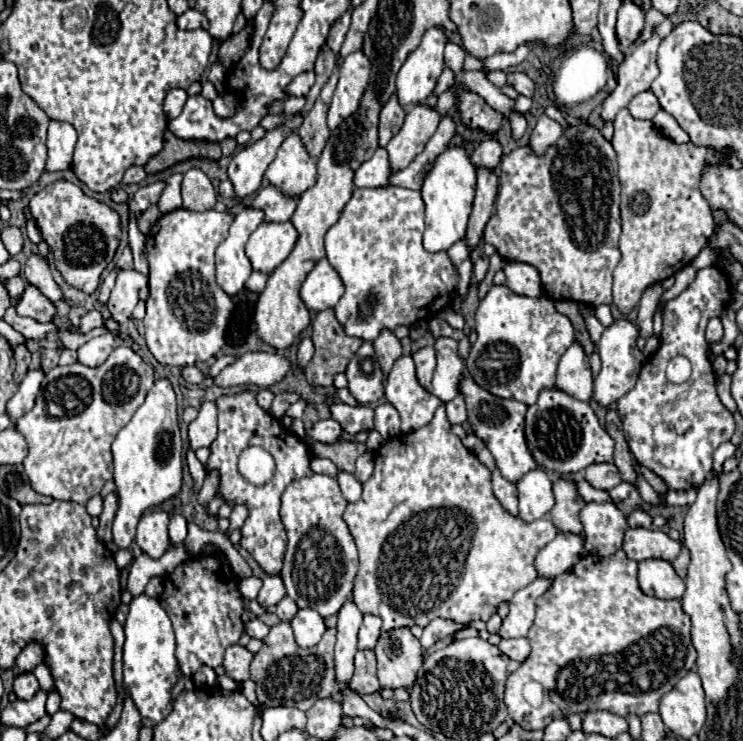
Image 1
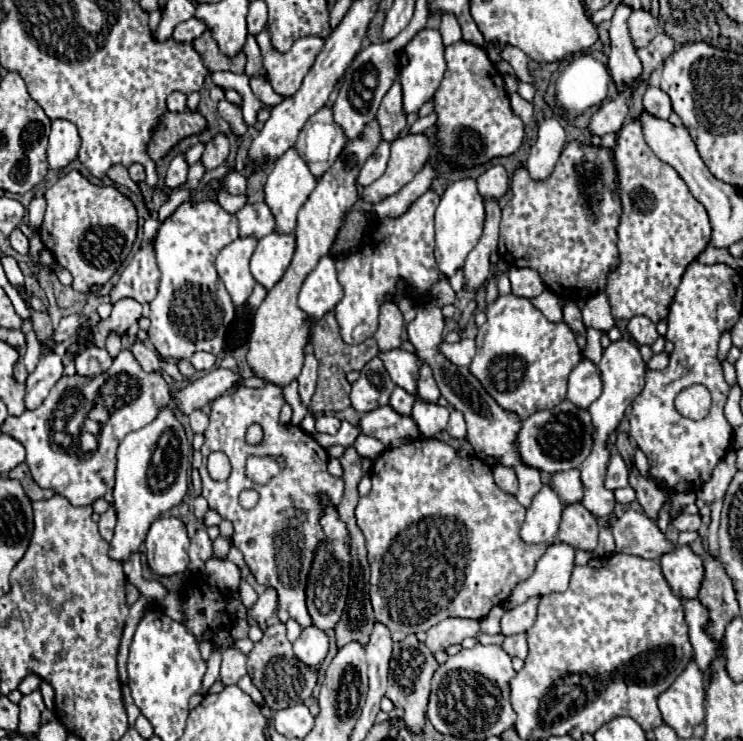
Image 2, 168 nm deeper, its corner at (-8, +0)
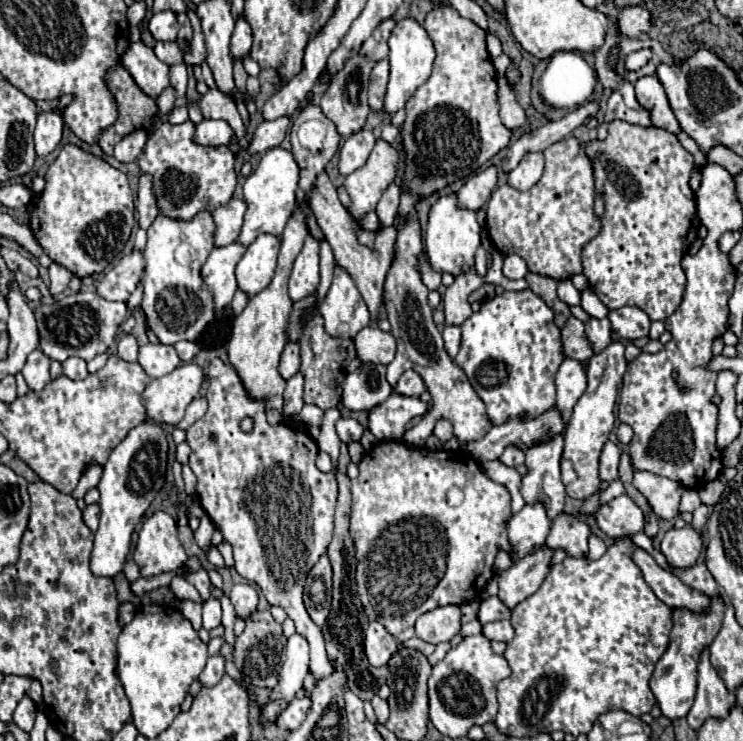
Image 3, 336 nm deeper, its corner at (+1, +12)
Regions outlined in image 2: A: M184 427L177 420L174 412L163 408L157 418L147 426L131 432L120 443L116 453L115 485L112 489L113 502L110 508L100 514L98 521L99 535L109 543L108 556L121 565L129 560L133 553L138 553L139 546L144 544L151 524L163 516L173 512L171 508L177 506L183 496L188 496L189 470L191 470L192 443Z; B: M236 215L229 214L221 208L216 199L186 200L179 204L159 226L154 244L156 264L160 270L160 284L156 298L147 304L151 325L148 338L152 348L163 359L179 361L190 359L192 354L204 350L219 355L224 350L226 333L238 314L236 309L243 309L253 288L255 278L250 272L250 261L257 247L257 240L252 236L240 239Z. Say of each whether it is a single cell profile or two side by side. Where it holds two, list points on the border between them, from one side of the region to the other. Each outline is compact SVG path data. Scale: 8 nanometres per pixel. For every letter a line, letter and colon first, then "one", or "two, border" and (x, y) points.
A: two, border (112, 504), (115, 510), (116, 522), (109, 543)
B: two, border (239, 238), (231, 241), (216, 256), (214, 262), (218, 278), (231, 302), (237, 307)

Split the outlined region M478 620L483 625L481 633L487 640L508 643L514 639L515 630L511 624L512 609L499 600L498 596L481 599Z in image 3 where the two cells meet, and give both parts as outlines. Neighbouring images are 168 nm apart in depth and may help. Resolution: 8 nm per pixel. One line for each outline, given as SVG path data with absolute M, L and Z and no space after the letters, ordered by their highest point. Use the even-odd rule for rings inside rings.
M498 596L481 599L479 609L477 616L482 625L511 619L512 615L512 609L506 607L506 604L502 603L502 600L499 600Z
M511 619L499 620L483 625L481 633L486 636L487 640L497 640L504 643L511 642L515 636L515 630L514 627L512 627Z

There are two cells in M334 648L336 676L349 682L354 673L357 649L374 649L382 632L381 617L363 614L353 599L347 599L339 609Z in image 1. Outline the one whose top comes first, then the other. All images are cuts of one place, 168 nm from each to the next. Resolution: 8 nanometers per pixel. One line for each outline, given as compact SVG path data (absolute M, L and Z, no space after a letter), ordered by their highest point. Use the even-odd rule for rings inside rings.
M347 599L339 609L334 659L336 676L343 683L349 682L354 673L354 657L358 649L358 633L363 617L364 614L353 599Z
M365 614L358 633L358 649L374 649L382 632L381 617Z

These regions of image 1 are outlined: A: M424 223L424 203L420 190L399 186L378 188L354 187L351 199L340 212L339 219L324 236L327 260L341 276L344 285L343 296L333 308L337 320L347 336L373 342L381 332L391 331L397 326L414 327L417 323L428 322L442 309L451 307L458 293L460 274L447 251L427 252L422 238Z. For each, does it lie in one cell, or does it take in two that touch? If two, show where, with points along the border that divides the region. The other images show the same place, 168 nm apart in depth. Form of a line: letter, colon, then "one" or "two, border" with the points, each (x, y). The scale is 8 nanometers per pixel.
A: one

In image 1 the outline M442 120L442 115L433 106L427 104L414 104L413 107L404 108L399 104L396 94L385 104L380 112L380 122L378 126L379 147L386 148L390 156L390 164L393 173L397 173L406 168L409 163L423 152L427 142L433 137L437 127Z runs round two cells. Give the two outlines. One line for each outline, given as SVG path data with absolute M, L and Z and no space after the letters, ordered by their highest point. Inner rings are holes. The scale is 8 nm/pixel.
M393 94L380 112L380 122L378 126L379 147L386 148L391 138L399 133L405 120L406 111L407 108L399 104L398 96Z
M419 103L407 108L401 130L386 147L393 173L406 168L415 156L423 152L441 120L441 113L433 106Z

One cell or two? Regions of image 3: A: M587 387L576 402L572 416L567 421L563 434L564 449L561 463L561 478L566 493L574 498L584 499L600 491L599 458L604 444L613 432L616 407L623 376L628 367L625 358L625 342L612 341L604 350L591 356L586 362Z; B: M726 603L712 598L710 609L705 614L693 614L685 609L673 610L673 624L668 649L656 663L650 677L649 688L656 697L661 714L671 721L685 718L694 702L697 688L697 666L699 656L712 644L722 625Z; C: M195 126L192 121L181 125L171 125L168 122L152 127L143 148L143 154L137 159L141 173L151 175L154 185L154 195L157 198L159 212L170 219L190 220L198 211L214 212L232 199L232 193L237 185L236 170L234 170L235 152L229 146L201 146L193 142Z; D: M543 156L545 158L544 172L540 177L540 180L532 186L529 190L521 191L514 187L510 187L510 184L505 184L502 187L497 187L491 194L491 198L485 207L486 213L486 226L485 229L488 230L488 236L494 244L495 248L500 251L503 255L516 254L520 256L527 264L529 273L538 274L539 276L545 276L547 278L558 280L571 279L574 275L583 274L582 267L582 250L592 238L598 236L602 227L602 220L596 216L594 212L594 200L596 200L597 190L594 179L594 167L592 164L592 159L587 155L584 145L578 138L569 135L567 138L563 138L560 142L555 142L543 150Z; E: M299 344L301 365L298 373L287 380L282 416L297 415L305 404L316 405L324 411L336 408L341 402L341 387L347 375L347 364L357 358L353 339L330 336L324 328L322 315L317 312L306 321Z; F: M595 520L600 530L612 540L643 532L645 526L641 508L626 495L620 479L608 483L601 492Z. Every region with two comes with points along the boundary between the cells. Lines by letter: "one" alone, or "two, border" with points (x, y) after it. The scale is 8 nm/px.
A: one
B: one
C: one
D: one
E: two, border (298, 371), (303, 375), (302, 400), (305, 403)
F: two, border (624, 493), (614, 497), (597, 509)

